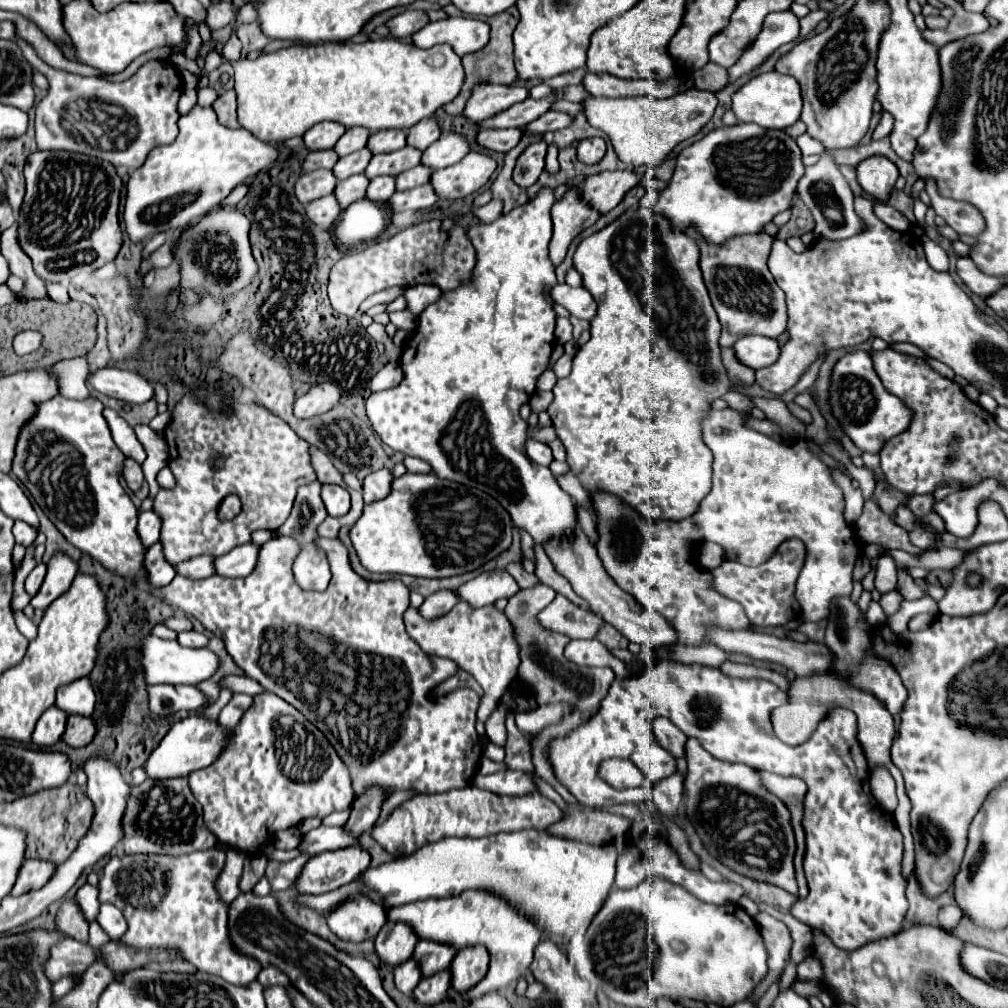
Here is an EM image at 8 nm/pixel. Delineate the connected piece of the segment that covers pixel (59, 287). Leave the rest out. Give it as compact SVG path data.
M46 282L46 290L48 290L48 296L50 296L52 300L56 300L56 302L68 302L68 300L70 300L64 284L56 284L56 282L50 284L50 282Z

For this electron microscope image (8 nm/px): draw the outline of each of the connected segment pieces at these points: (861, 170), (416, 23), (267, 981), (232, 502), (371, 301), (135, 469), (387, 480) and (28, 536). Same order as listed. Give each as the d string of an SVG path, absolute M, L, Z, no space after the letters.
M870 156L856 166L856 174L866 194L886 200L896 184L898 168L886 156Z
M406 10L406 12L390 18L386 22L386 26L388 26L390 34L396 38L410 38L420 28L424 28L428 22L430 20L428 20L428 14L424 10Z
M266 966L266 968L262 968L262 972L258 974L258 980L262 982L262 986L272 986L272 984L290 984L288 976L286 976L278 966Z
M236 496L224 498L224 502L222 502L220 508L218 508L220 518L234 518L238 512L240 512L240 500L238 500Z
M390 288L390 290L376 292L376 294L368 296L368 298L362 302L359 310L365 313L368 309L372 308L372 306L376 306L376 304L390 304L390 302L394 302L402 292L404 292L402 288Z
M124 460L124 480L126 480L126 486L132 490L132 492L138 492L142 482L144 482L144 474L142 474L142 466L138 466L134 460Z
M388 468L376 470L364 478L364 502L376 502L382 500L390 494L390 484L392 484L392 472Z
M16 520L16 522L14 522L14 536L16 536L16 542L26 548L26 546L30 546L30 544L34 542L36 530L32 530L32 526L24 524L22 520Z

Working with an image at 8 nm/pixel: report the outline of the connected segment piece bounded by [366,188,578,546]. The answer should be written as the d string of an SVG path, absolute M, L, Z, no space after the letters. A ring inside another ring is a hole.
M544 188L534 200L514 208L510 214L502 214L492 224L480 224L468 230L478 256L472 278L454 290L442 292L440 298L418 316L418 326L412 338L406 340L400 358L404 372L402 382L396 388L370 394L366 400L372 428L384 444L404 456L426 460L438 478L488 492L538 546L544 546L548 540L572 540L578 524L572 496L558 486L558 480L548 468L536 466L524 454L528 424L520 418L520 406L530 402L538 376L548 370L554 350L556 312L546 300L552 286L558 282L548 258L552 204L554 192Z

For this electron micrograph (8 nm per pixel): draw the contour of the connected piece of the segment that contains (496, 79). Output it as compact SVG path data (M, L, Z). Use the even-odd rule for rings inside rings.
M516 6L504 10L502 14L496 14L496 16L488 16L486 18L486 22L492 28L490 42L488 42L488 46L484 50L474 52L474 54L466 54L462 58L464 72L466 72L466 82L464 82L464 88L462 88L464 92L460 92L454 98L454 102L450 102L448 106L444 106L444 110L448 114L454 114L454 116L462 114L462 110L464 110L464 106L466 106L470 94L472 94L472 88L476 84L480 84L480 82L490 82L490 84L514 84L516 82L516 68L514 68L514 58L512 58L512 32L514 32L518 20L520 20L520 14L518 14Z

